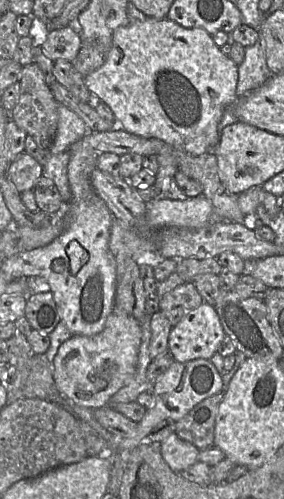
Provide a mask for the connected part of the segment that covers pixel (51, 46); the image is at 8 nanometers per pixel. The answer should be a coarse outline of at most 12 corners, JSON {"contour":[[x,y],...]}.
{"contour":[[69,25],[51,29],[42,49],[52,61],[72,62],[81,35]]}

